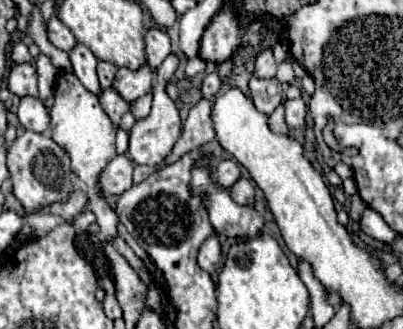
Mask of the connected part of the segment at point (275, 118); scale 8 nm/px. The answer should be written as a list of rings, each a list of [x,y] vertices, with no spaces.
[[[280,105],[278,111],[274,111],[270,117],[272,117],[272,123],[270,123],[270,129],[272,129],[272,131],[278,131],[278,133],[290,133],[284,119],[283,105]]]

